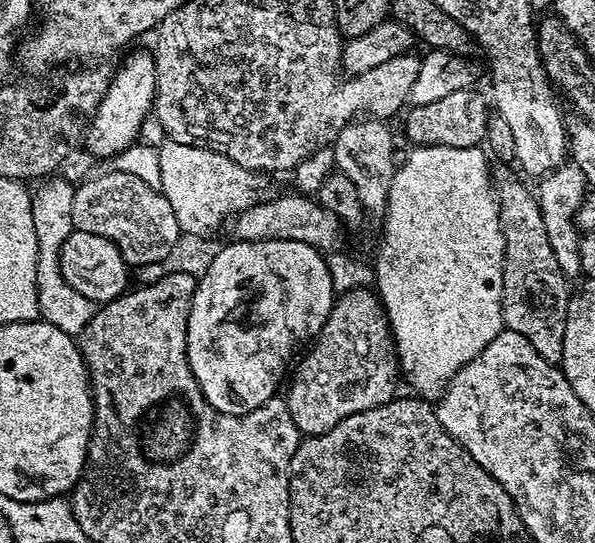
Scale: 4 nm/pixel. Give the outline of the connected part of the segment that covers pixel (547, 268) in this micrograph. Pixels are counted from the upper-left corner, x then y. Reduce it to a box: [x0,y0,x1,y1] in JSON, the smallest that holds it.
[493,168,569,365]

